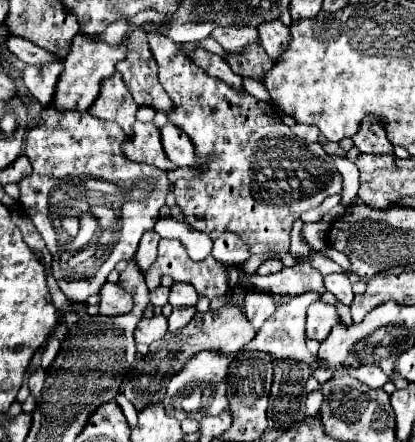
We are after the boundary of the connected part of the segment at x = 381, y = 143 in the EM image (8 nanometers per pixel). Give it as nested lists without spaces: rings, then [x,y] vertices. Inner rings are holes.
[[[366,118],[360,124],[360,130],[352,136],[354,146],[364,154],[392,154],[394,146],[388,142],[388,134],[384,130],[384,122],[376,122],[376,118]]]

